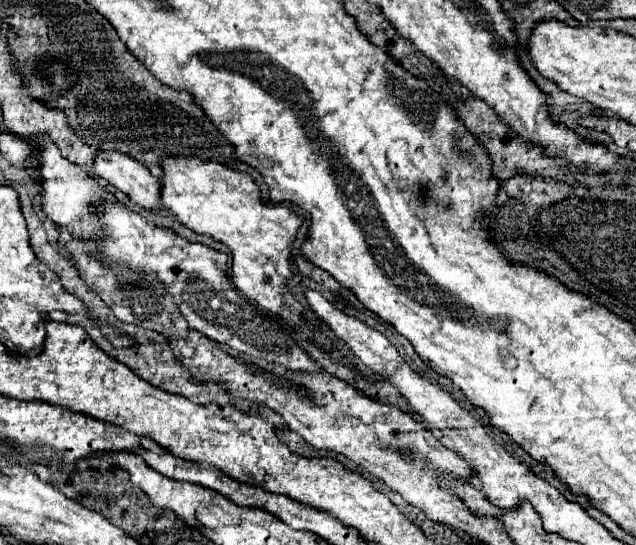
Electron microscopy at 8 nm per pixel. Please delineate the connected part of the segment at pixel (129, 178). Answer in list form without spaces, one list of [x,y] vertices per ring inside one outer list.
[[[98,153],[92,163],[94,175],[102,177],[114,189],[126,193],[134,203],[148,209],[160,209],[160,183],[142,163],[128,153]]]

